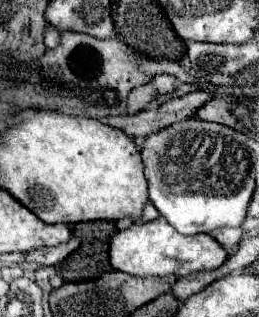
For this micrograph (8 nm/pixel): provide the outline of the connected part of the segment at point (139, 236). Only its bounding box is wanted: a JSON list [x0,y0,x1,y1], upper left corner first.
[110,217,226,277]

